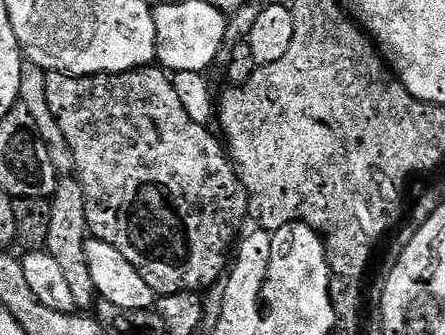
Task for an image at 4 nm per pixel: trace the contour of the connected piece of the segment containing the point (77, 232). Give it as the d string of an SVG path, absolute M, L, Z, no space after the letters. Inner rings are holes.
M64 175L58 179L56 194L51 198L51 225L47 234L45 250L49 252L62 270L62 275L70 285L71 294L77 304L76 309L81 312L90 311L97 302L96 288L91 279L91 272L87 270L85 241L89 231L86 222L85 195L80 181L72 175Z

